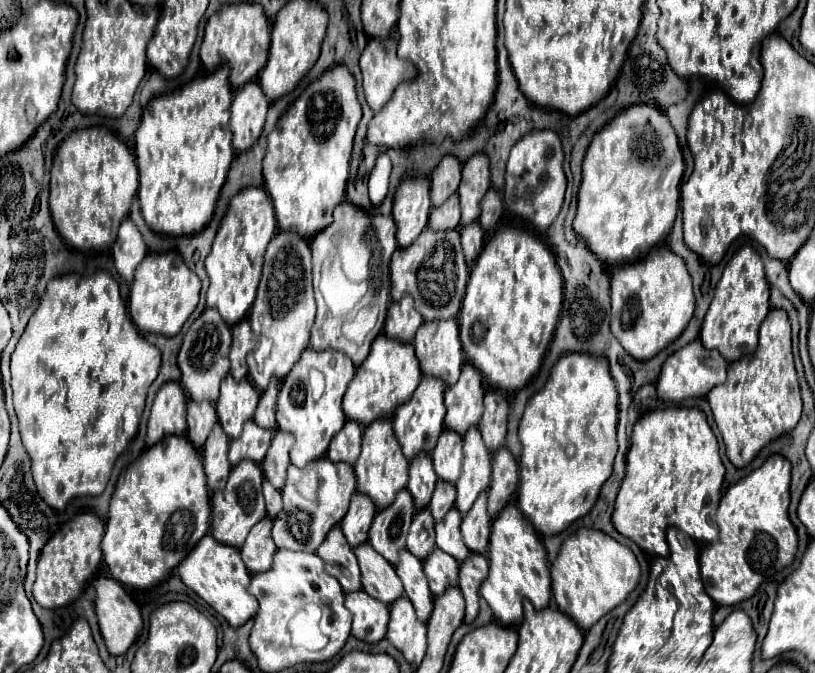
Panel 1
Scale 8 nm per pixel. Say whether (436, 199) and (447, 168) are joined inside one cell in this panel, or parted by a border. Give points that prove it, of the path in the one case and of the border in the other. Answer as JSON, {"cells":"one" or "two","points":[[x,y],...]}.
{"cells":"one","points":[[438,184]]}

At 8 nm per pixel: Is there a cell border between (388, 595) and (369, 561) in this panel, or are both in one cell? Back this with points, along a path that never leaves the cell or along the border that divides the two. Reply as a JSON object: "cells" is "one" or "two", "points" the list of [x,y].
{"cells":"one","points":[[379,573]]}

